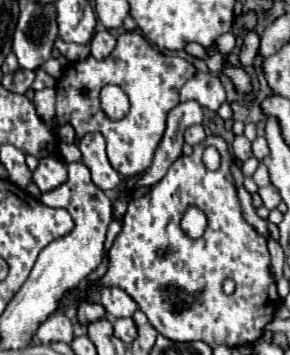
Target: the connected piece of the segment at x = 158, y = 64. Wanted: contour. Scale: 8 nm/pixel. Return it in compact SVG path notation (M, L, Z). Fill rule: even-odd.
M120 33L116 37L114 53L102 61L88 55L82 61L70 63L56 85L56 117L58 123L72 123L76 129L76 143L88 131L100 131L108 143L108 159L112 167L124 175L134 177L148 169L154 151L166 129L166 115L180 103L178 89L188 77L196 73L194 63L184 57L162 53L152 47L140 33ZM104 85L120 85L130 97L130 113L120 121L110 121L98 103L98 93Z

